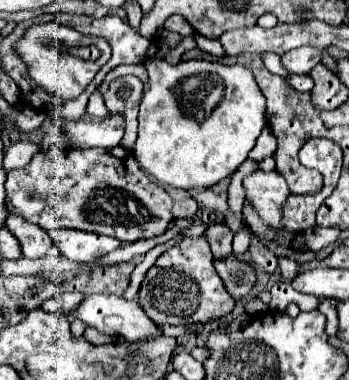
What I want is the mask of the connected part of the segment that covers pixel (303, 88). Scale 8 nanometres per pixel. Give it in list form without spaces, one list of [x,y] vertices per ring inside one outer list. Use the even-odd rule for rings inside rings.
[[[287,76],[285,80],[297,92],[309,92],[313,88],[313,80],[309,76]]]

